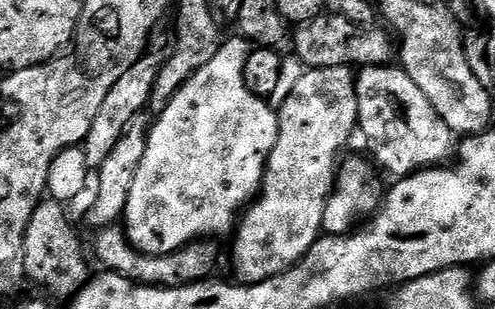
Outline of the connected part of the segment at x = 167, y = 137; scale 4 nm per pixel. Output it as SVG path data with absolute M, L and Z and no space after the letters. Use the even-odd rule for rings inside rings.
M235 36L230 38L229 41L227 38L221 44L218 55L214 55L214 59L210 59L210 63L206 63L206 67L197 69L195 75L177 91L174 99L168 101L168 105L155 118L156 121L149 128L146 155L142 158L142 163L138 167L138 176L134 178L134 188L130 190L130 203L126 203L126 211L122 218L123 224L126 226L128 241L139 253L154 255L155 257L170 255L182 246L189 245L191 241L211 237L220 239L223 233L229 232L228 234L231 234L237 228L238 218L241 216L242 210L257 196L258 187L264 183L264 168L268 165L268 156L270 151L274 151L274 143L278 139L280 119L277 110L275 108L271 109L268 106L271 104L265 98L254 95L250 91L250 87L246 87L244 72L246 71L246 59L250 52L250 45L243 36Z

